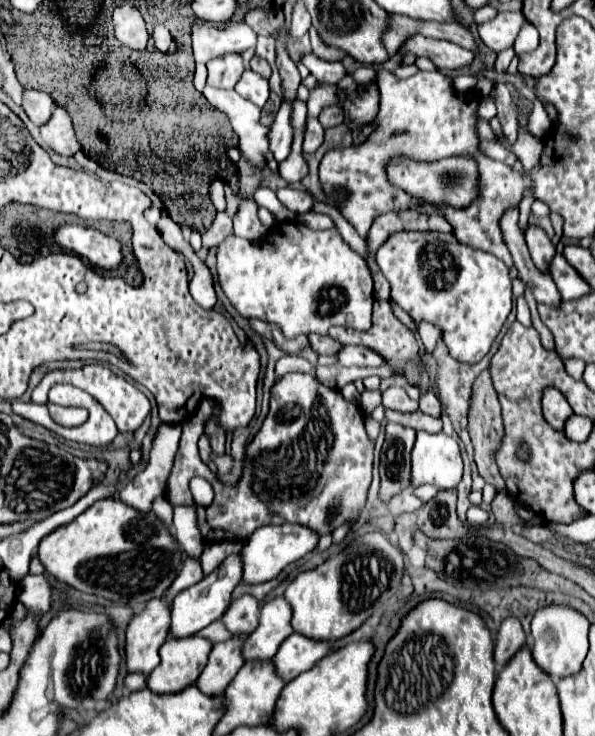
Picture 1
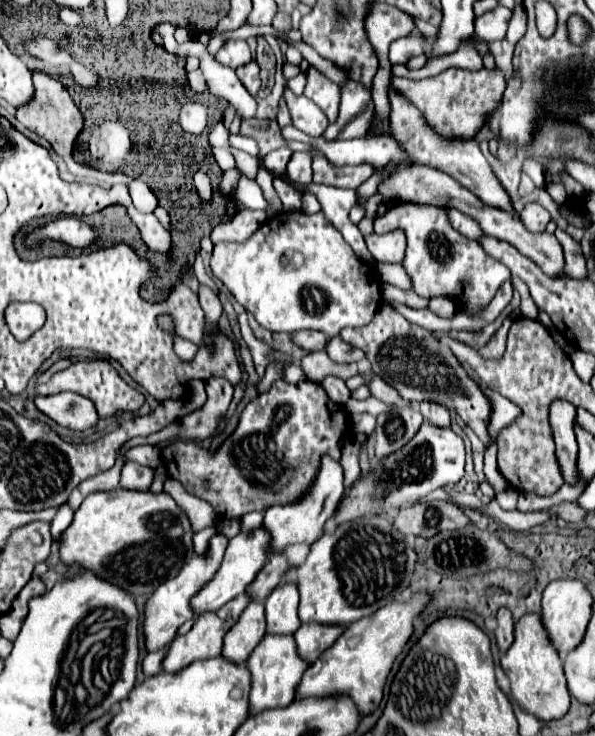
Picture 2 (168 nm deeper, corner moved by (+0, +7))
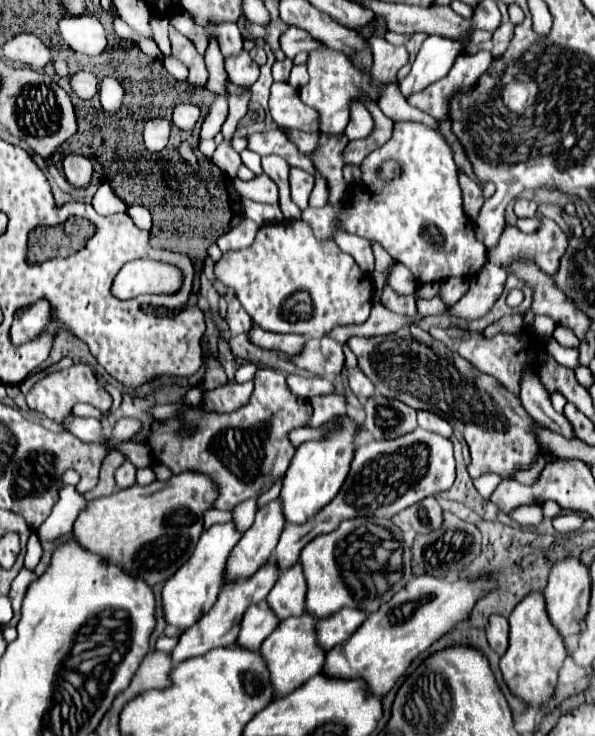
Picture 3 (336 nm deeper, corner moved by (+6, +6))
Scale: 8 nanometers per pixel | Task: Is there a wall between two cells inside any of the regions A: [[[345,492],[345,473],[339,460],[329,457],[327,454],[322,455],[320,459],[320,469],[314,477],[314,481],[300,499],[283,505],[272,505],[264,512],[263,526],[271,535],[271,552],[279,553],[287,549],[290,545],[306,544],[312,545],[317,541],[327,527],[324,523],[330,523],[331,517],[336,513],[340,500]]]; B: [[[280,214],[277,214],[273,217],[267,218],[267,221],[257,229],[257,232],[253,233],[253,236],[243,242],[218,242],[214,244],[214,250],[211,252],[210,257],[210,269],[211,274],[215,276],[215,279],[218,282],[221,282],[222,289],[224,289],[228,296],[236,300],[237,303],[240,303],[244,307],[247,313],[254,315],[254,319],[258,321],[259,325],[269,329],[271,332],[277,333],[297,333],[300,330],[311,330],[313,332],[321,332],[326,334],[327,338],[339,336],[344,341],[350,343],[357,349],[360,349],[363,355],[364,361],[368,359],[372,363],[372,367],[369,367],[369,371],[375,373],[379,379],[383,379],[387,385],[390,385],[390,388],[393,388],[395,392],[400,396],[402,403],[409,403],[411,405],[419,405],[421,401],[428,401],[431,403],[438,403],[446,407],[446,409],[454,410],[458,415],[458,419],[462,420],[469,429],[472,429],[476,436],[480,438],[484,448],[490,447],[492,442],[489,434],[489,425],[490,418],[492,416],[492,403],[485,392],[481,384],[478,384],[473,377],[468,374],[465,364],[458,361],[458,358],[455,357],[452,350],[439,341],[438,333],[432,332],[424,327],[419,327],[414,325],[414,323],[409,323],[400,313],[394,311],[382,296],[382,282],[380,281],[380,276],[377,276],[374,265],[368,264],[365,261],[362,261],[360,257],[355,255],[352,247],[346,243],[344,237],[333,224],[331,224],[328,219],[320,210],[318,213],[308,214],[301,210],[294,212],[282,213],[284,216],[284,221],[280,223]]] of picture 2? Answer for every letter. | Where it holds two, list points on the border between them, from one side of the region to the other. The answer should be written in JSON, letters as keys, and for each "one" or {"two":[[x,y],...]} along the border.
{"A":"one","B":{"two":[[383,300],[369,323],[360,327],[345,327],[340,331],[339,335]]}}

